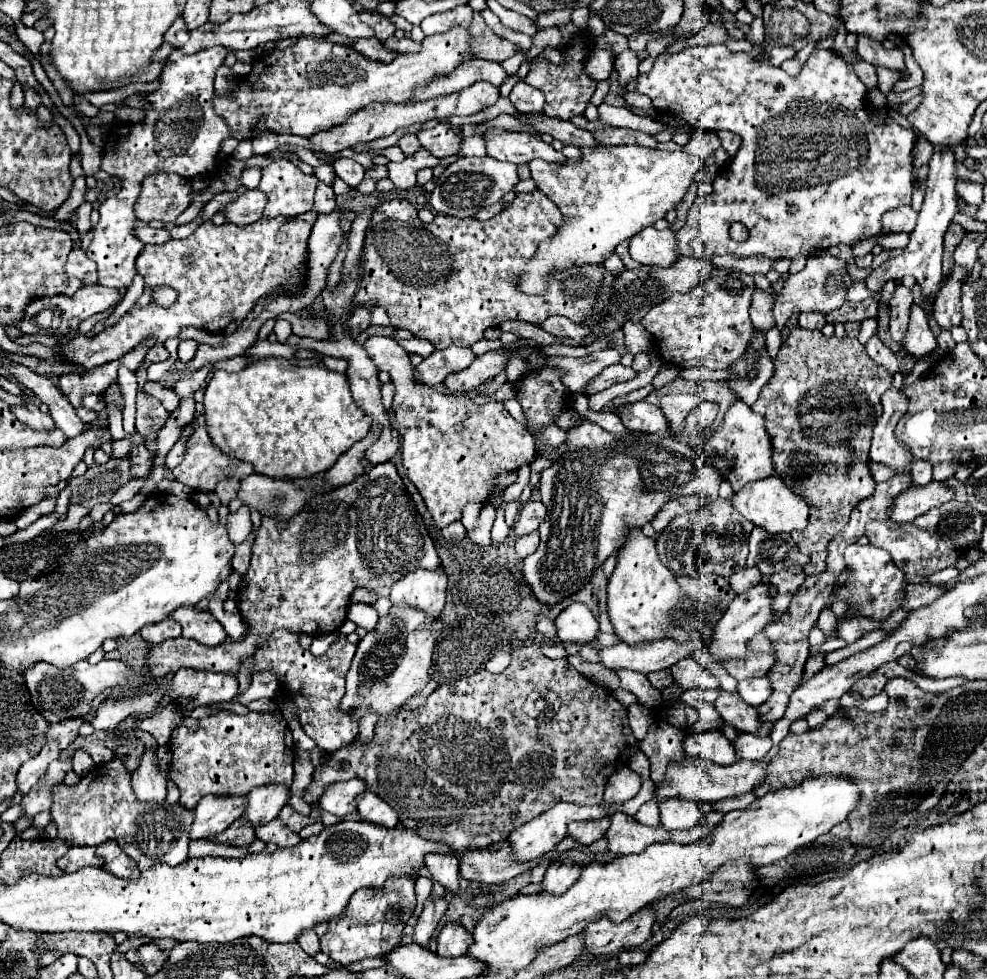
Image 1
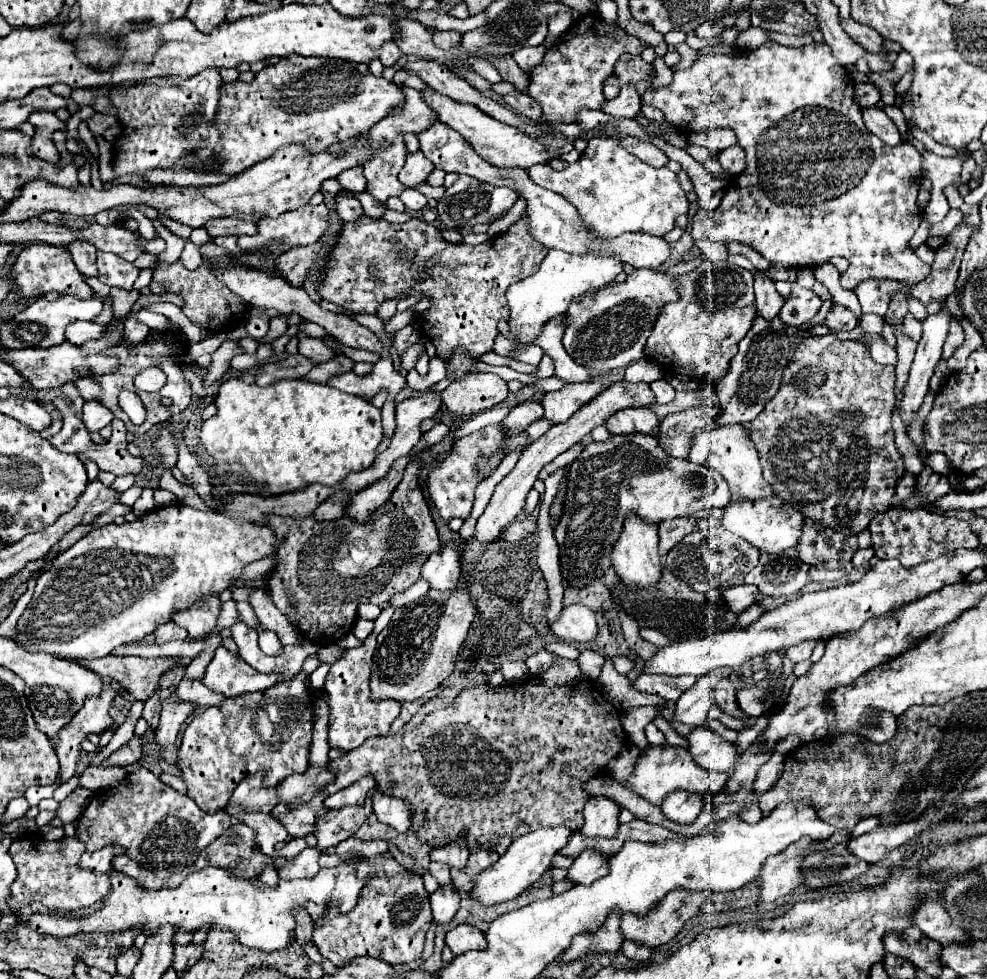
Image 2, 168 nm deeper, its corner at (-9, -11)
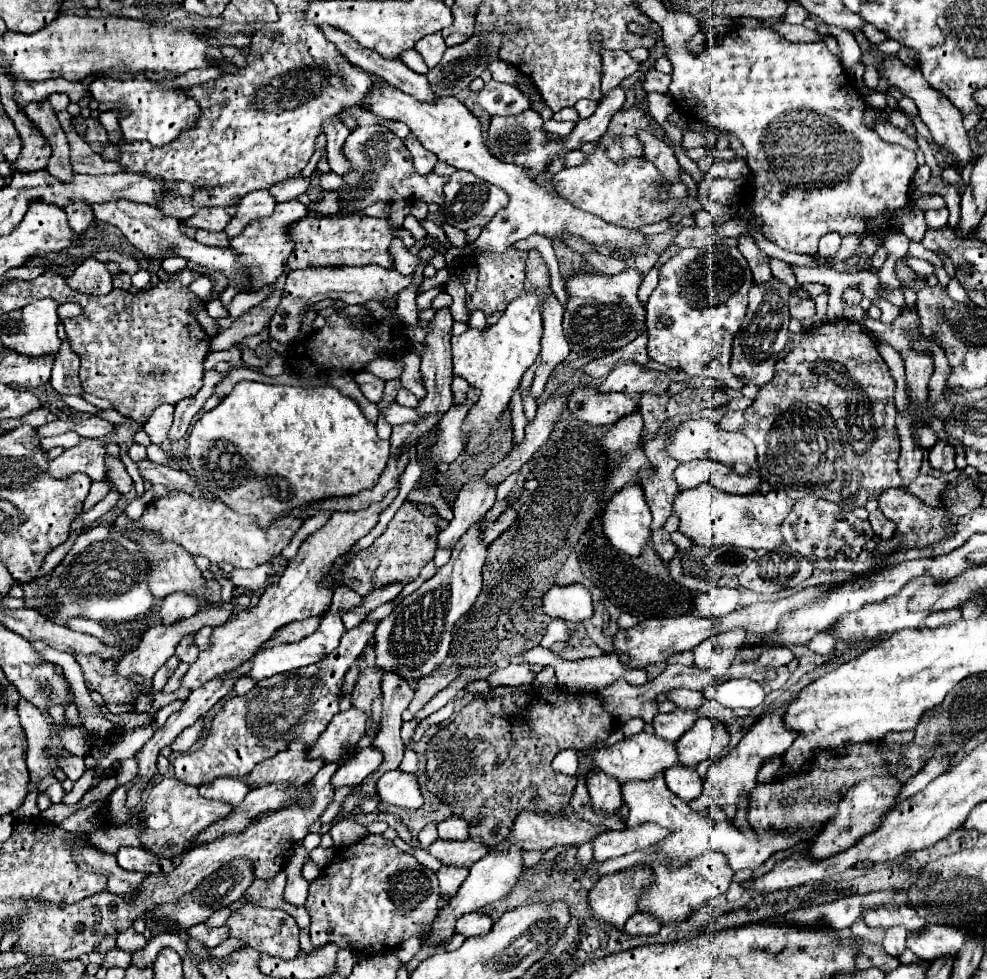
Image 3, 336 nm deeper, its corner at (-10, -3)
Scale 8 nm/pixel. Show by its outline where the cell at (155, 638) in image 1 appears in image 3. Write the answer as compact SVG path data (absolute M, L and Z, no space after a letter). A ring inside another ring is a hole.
M174 592L162 600L162 624L172 624L176 620L188 618L198 612L198 596L186 592Z

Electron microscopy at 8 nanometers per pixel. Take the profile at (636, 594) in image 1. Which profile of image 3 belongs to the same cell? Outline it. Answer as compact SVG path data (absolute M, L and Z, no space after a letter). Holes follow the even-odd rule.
M628 484L622 490L618 490L606 502L604 512L602 512L604 534L608 536L608 540L612 542L612 546L616 550L622 550L628 556L640 556L644 544L650 542L650 522L652 522L652 514L648 510L648 504L644 500L642 488L638 484Z

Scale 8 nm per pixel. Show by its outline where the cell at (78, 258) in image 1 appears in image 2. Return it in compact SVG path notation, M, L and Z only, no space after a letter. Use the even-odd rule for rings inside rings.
M77 240L73 244L69 244L69 250L71 250L71 256L73 256L73 262L77 266L77 270L91 278L91 276L99 276L97 272L97 264L95 264L95 246L85 242L85 240Z

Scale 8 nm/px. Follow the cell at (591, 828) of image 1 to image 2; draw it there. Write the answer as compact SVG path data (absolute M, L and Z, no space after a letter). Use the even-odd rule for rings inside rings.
M595 796L585 804L585 826L579 830L583 836L613 838L619 830L619 806L605 796Z

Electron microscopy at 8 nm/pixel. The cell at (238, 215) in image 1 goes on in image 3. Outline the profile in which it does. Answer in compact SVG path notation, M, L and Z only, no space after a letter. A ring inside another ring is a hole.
M202 208L194 216L184 220L186 226L204 228L210 232L222 232L228 222L230 222L230 216L226 214L224 208Z

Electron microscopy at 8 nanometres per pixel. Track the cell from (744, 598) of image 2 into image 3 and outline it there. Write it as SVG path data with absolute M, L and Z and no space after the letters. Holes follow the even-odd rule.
M710 588L704 594L696 594L694 598L694 616L702 618L714 618L714 616L724 616L732 612L738 606L740 592L736 588Z

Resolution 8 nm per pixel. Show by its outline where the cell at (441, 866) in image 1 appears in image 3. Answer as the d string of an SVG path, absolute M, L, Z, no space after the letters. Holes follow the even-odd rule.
M450 816L438 824L438 836L444 840L466 840L468 822L460 816Z

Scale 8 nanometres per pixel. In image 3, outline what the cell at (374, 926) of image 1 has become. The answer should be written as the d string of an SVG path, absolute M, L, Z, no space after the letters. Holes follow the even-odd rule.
M368 834L350 846L338 848L332 862L328 862L310 884L310 894L304 904L310 914L310 940L314 946L336 944L360 956L392 952L402 940L422 936L422 926L430 926L438 914L440 898L436 872L424 868L412 854L396 848L392 840L386 840L382 834Z

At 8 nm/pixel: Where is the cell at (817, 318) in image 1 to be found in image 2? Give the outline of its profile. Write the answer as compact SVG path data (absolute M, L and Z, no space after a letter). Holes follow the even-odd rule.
M833 306L831 312L825 318L825 326L831 332L839 332L839 330L853 330L857 326L857 316L845 308L845 306Z

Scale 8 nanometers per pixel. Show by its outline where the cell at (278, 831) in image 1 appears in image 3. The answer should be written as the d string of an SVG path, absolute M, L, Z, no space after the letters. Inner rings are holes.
M222 776L222 778L214 780L214 782L208 782L208 784L200 786L198 792L204 798L222 800L222 802L228 802L232 806L238 806L244 800L244 796L248 794L248 786L244 782L240 782L240 780Z

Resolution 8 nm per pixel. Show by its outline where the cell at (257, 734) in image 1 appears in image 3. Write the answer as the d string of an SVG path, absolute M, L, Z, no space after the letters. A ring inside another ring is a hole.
M360 622L342 636L340 646L320 660L320 664L310 664L296 672L284 672L280 676L260 680L258 686L244 696L228 698L214 716L210 730L204 730L200 750L174 758L174 778L198 788L220 776L248 774L256 764L286 750L292 740L302 740L310 748L332 716L340 712L344 676L360 658L364 646L374 636L374 630L376 622Z

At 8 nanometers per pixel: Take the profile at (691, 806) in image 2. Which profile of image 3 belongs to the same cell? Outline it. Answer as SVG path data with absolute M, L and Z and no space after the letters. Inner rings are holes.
M672 766L664 772L666 778L666 786L682 800L690 802L692 798L700 796L702 792L702 780L698 776L698 772L690 766Z

